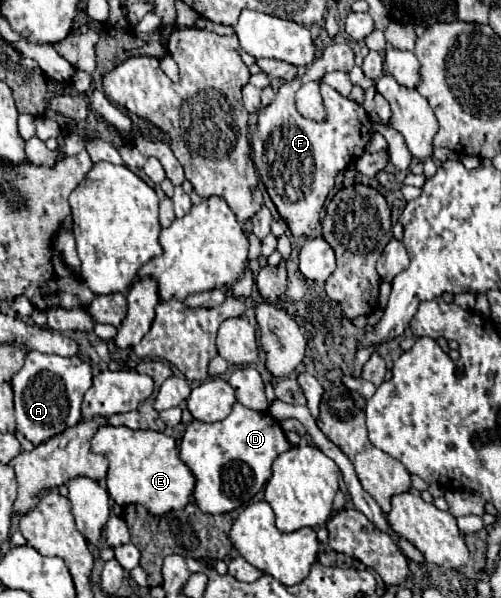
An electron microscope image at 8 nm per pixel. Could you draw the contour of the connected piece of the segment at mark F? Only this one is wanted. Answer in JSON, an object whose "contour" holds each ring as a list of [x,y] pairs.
{"contour":[[[296,80],[286,82],[280,86],[274,102],[260,110],[258,128],[252,136],[252,160],[290,232],[294,236],[310,236],[320,226],[320,212],[328,192],[334,188],[336,174],[362,156],[372,124],[360,104],[344,98],[326,84],[322,84],[322,100],[328,112],[324,122],[304,118],[294,106],[294,94]]]}

